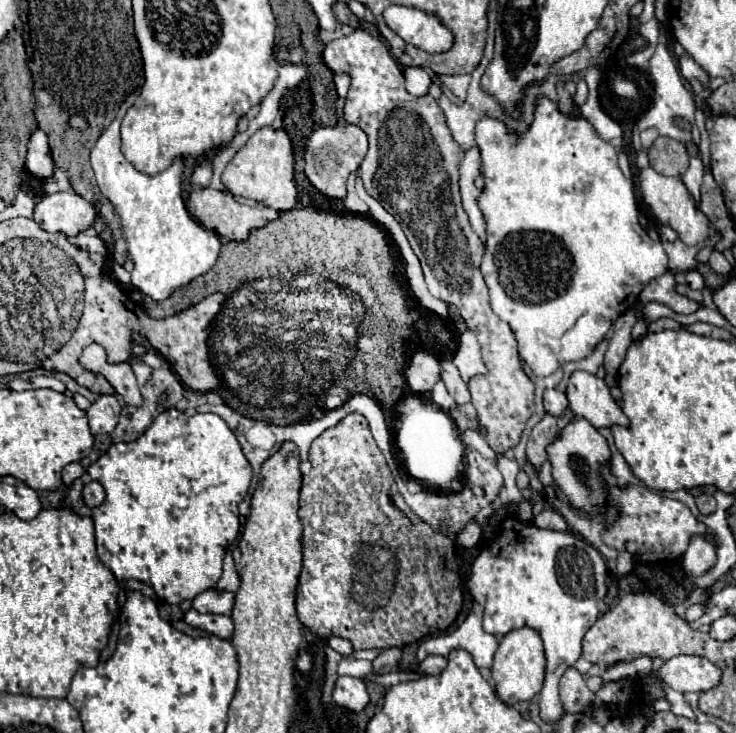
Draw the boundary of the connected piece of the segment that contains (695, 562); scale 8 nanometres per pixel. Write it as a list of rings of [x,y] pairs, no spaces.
[[[696,536],[689,541],[688,550],[686,550],[682,562],[684,562],[684,570],[688,574],[694,574],[694,576],[704,574],[706,570],[710,570],[716,564],[716,548],[702,536]]]

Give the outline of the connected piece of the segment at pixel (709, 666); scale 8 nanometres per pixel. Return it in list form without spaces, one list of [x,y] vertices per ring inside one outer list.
[[[674,656],[656,672],[666,686],[678,692],[704,692],[720,682],[718,666],[700,656]]]

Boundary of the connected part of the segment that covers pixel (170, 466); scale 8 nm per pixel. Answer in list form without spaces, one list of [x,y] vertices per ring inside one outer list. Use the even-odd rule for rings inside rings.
[[[170,408],[170,410],[164,410],[162,414],[158,414],[154,418],[152,426],[148,430],[144,430],[138,440],[112,444],[106,454],[102,454],[94,464],[90,464],[90,468],[86,470],[84,476],[80,476],[78,480],[74,480],[66,488],[66,494],[64,494],[62,504],[64,504],[64,508],[70,508],[78,516],[88,516],[88,518],[94,520],[98,556],[114,572],[114,576],[116,576],[118,582],[124,582],[124,580],[130,580],[130,578],[132,580],[138,580],[138,582],[146,582],[148,586],[154,588],[154,592],[156,592],[156,596],[160,600],[164,600],[168,604],[180,604],[182,600],[192,600],[196,594],[200,594],[200,592],[216,586],[216,582],[218,582],[218,578],[222,574],[222,562],[224,562],[226,550],[236,540],[238,530],[240,530],[238,502],[246,496],[248,486],[250,486],[250,480],[252,480],[252,466],[246,460],[246,456],[244,456],[244,452],[240,448],[240,442],[234,436],[234,432],[228,428],[228,424],[220,416],[216,416],[216,414],[194,414],[194,416],[186,416],[184,412],[180,412],[176,408]],[[92,480],[100,480],[102,486],[104,486],[104,490],[106,490],[106,498],[104,498],[102,506],[98,506],[94,510],[92,508],[86,508],[84,502],[82,502],[82,488],[84,488],[84,484],[88,484]]]

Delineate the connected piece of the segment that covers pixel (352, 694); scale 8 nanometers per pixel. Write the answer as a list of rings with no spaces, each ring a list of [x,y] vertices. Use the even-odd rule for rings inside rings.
[[[340,676],[334,688],[334,700],[342,708],[348,708],[352,712],[362,712],[370,702],[370,694],[362,680],[352,676]]]

